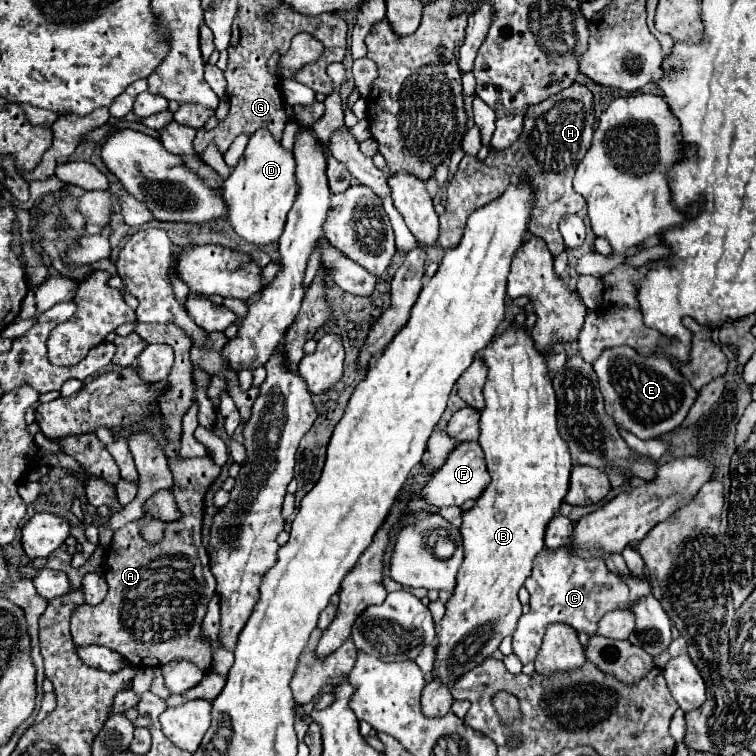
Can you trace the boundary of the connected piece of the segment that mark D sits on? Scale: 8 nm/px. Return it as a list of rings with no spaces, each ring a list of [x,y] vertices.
[[[265,128],[255,132],[245,148],[243,158],[233,168],[231,176],[223,182],[223,190],[229,208],[227,220],[243,240],[257,246],[277,242],[287,220],[287,212],[299,194],[293,152],[285,150],[281,142],[277,142]]]

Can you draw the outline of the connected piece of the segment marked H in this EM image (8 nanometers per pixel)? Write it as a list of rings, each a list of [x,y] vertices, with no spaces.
[[[571,84],[563,92],[527,108],[523,132],[519,140],[511,144],[511,148],[505,148],[503,152],[489,152],[483,162],[475,156],[465,156],[447,184],[445,212],[439,216],[439,246],[443,250],[455,248],[463,238],[465,222],[471,212],[483,204],[489,204],[491,200],[497,200],[509,184],[529,180],[531,188],[535,190],[535,208],[527,224],[529,232],[537,238],[543,238],[553,258],[557,258],[565,250],[557,228],[559,218],[565,214],[575,214],[585,206],[583,196],[573,190],[573,174],[591,146],[593,124],[593,94],[581,84]]]

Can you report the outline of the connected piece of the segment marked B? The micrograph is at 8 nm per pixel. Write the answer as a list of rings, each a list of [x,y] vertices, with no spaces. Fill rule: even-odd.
[[[517,324],[507,326],[491,340],[491,344],[487,344],[481,358],[489,372],[483,388],[487,406],[481,414],[479,446],[483,448],[491,482],[477,498],[475,506],[463,512],[461,536],[465,546],[465,560],[457,574],[455,592],[445,604],[447,612],[439,624],[441,630],[437,634],[433,676],[449,688],[463,674],[467,674],[469,668],[475,668],[485,658],[489,658],[499,648],[503,638],[515,632],[521,618],[521,602],[517,592],[529,578],[535,556],[545,548],[545,528],[567,494],[569,472],[573,468],[567,444],[563,444],[563,438],[557,430],[557,400],[551,386],[549,368],[545,364],[547,360],[535,348],[527,330]]]

